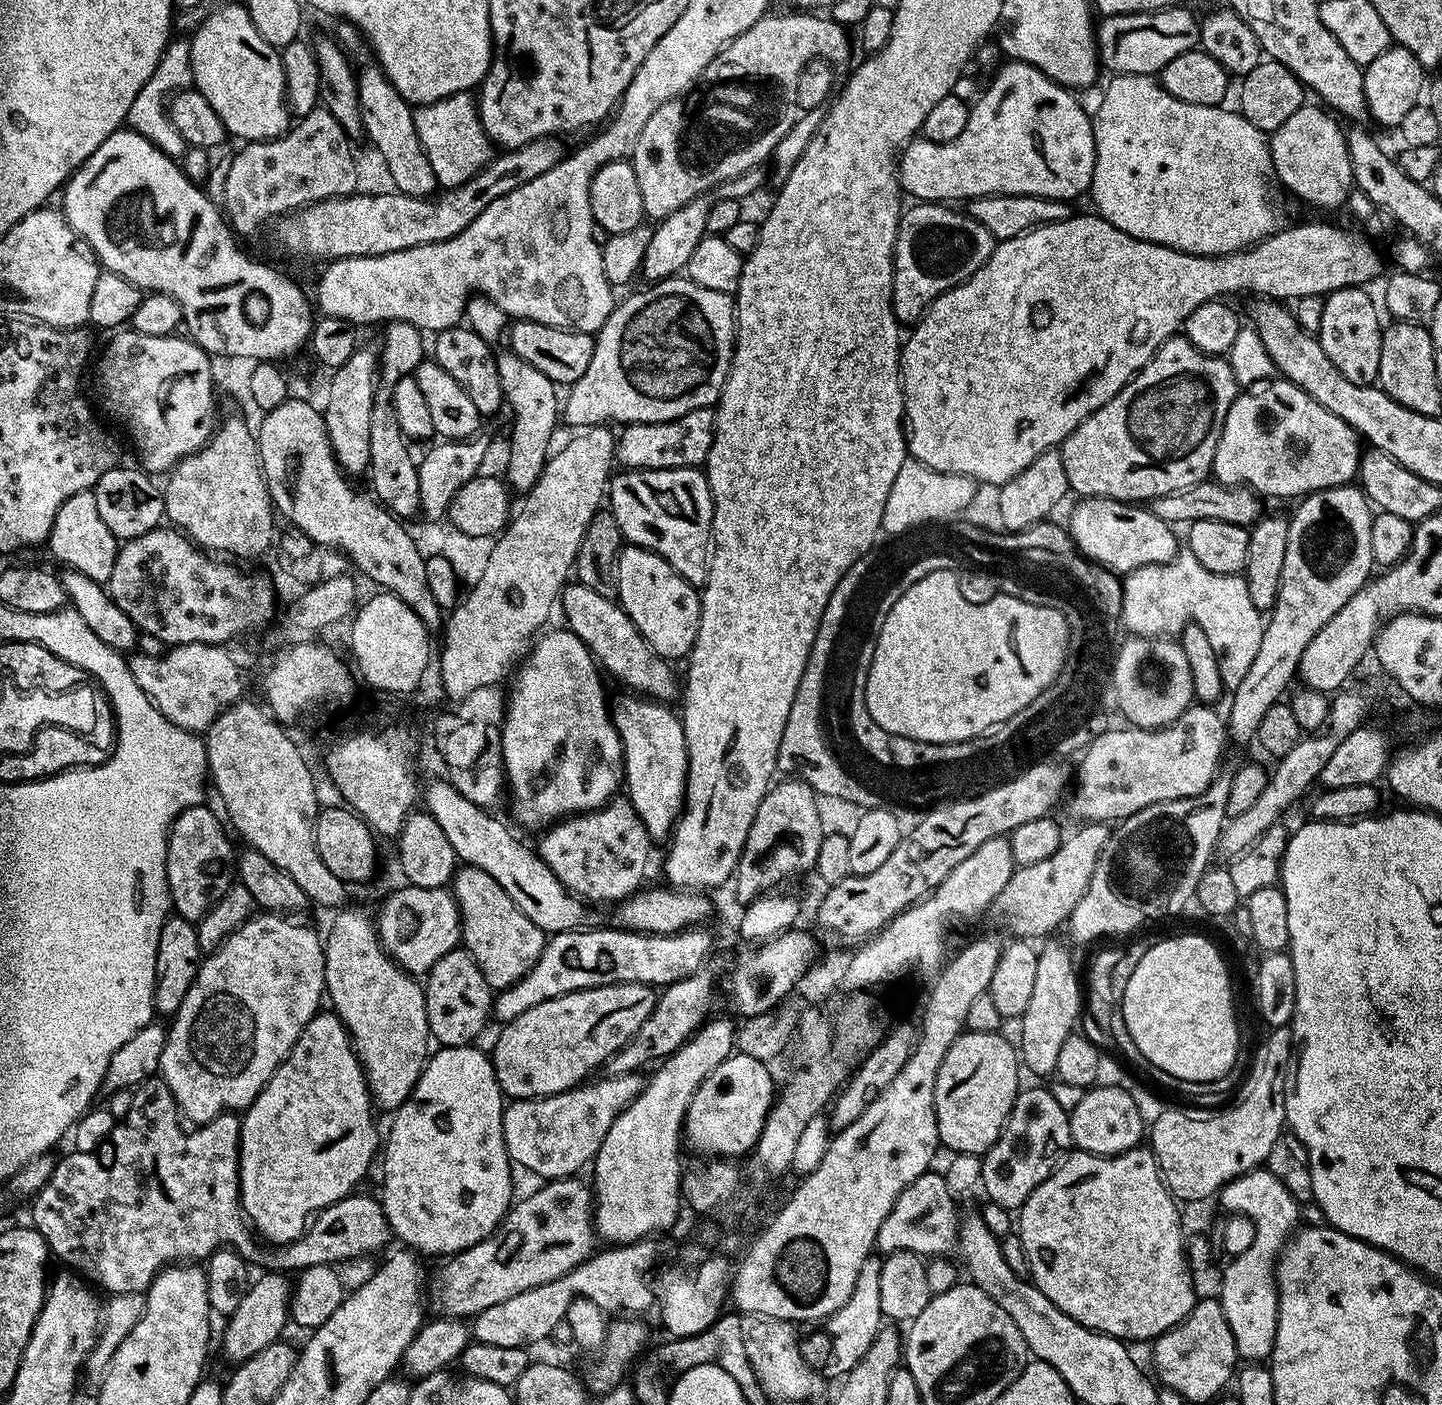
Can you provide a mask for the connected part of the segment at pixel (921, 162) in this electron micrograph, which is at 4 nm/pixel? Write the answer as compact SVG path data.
M1008 60L996 72L996 77L992 80L992 85L988 89L981 91L975 97L974 103L971 105L968 121L966 122L966 130L962 130L962 134L958 134L958 138L954 138L954 142L946 142L945 144L935 144L923 138L914 138L904 151L901 152L898 161L898 175L900 178L900 187L905 193L908 192L920 202L956 202L952 200L961 200L967 202L975 200L978 196L1041 196L1042 198L1050 198L1051 200L1075 201L1075 196L1080 196L1089 191L1092 187L1092 175L1094 174L1094 162L1096 161L1096 147L1094 146L1094 134L1092 133L1092 116L1084 113L1084 108L1075 100L1073 93L1069 89L1063 88L1060 84L1056 84L1042 70L1038 70L1034 66L1024 64L1020 60Z

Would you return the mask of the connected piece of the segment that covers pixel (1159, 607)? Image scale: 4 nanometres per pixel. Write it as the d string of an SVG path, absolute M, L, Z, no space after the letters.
M1185 551L1179 557L1178 562L1157 564L1151 569L1151 572L1153 582L1164 593L1161 596L1156 592L1145 594L1144 605L1140 608L1140 616L1144 619L1145 626L1149 628L1145 629L1152 634L1168 634L1171 633L1168 631L1171 630L1172 624L1173 629L1176 630L1183 628L1188 621L1202 626L1206 638L1210 638L1210 646L1214 646L1218 656L1218 670L1222 674L1225 689L1236 688L1238 682L1242 682L1242 678L1246 678L1246 670L1250 670L1250 662L1254 662L1254 657L1258 654L1258 645L1262 643L1262 634L1266 623L1261 609L1256 608L1254 602L1250 602L1250 590L1248 589L1247 580L1240 574L1235 576L1214 574L1210 570L1206 570L1202 566L1202 562L1198 562L1198 558L1194 558L1194 554L1189 551Z

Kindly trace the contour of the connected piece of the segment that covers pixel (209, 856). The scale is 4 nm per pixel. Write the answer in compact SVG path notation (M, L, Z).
M203 803L182 810L168 832L166 878L168 892L172 896L171 907L175 915L193 922L199 922L222 898L222 894L226 894L226 890L230 890L230 886L238 880L238 848L232 845L233 837L225 821L221 817L220 821L208 807L207 803Z

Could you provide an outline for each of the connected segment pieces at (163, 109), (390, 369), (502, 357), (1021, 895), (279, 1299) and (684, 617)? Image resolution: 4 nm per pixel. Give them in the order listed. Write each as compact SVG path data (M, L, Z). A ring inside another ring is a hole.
M188 38L169 40L154 74L150 74L150 82L146 82L146 86L142 86L142 90L138 90L138 98L134 98L134 103L130 105L126 121L127 127L131 131L142 134L142 138L154 142L154 146L158 146L167 156L173 158L180 158L180 155L186 151L186 145L182 134L178 134L178 130L174 130L174 122L170 122L166 98L175 96L185 88L193 87L192 63L190 62L191 45L192 41Z
M391 321L384 330L384 345L379 345L378 348L374 410L370 410L370 462L367 471L370 474L371 493L394 516L407 520L414 514L416 516L421 509L418 464L412 458L411 445L402 426L398 426L398 414L394 414L392 395L394 386L398 386L402 378L413 375L418 365L426 359L426 344L424 348L425 337L420 329L406 322Z
M510 350L503 351L497 351L495 358L500 395L503 403L512 407L512 434L507 437L510 462L506 483L513 493L527 494L536 485L544 465L548 463L550 449L553 447L552 435L556 432L556 420L558 424L562 416L562 400L561 397L556 397L558 386L553 380L546 378L542 370L534 370L530 362L518 358L518 354Z
M1084 822L1073 836L1065 835L1057 852L1045 861L1034 865L1017 867L1010 882L998 894L990 907L990 915L1016 938L1036 938L1052 932L1063 925L1072 915L1074 906L1086 894L1090 878L1100 861L1102 850L1108 845L1110 828L1104 822Z
M267 1271L261 1273L249 1285L246 1297L242 1298L241 1305L227 1317L228 1325L224 1328L224 1337L220 1340L220 1348L232 1366L245 1364L254 1354L266 1350L266 1346L277 1343L284 1332L284 1327L289 1327L288 1314L291 1300L291 1279L280 1272Z
M621 547L620 556L616 559L616 595L620 607L634 622L634 626L638 626L641 638L659 656L669 662L676 662L679 656L684 658L691 653L700 625L701 593L689 580L682 578L682 574L678 574L674 566L670 566L670 562L666 562L659 554L648 548Z

